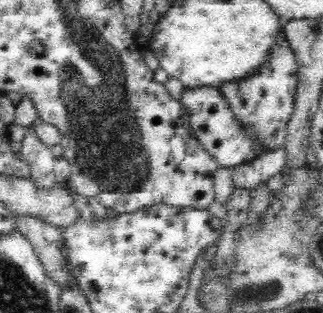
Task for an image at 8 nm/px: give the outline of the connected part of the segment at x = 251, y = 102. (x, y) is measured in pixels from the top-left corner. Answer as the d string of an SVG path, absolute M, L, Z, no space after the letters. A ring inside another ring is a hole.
M282 40L273 48L268 62L264 63L261 71L244 80L232 81L221 86L222 94L233 113L240 122L249 124L251 130L259 134L259 140L266 151L280 149L284 142L286 124L294 110L294 94L298 84L297 70L298 63L294 53L289 43Z

